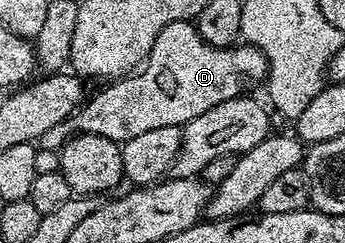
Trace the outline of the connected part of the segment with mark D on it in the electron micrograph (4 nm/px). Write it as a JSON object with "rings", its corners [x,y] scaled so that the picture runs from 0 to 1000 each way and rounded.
{"rings":[[[490,82],[484,111],[461,128],[449,193],[426,206],[426,230],[420,272],[400,300],[319,329],[307,366],[287,370],[270,403],[261,395],[197,494],[125,551],[116,609],[174,617],[220,547],[299,556],[299,572],[359,588],[449,527],[533,523],[554,490],[588,473],[588,457],[701,395],[730,370],[722,366],[730,350],[754,354],[777,292],[777,251],[742,193],[713,177],[661,202],[603,185],[571,140],[557,82]]]}

